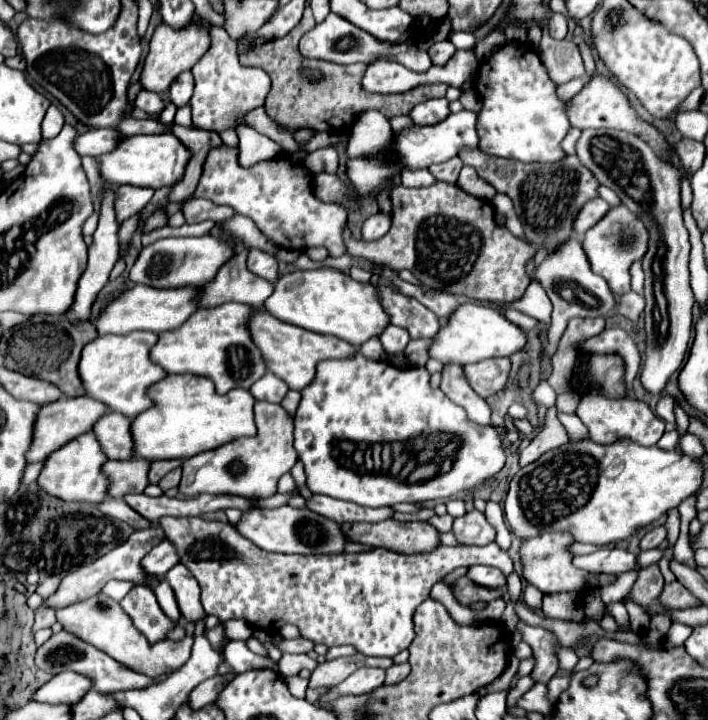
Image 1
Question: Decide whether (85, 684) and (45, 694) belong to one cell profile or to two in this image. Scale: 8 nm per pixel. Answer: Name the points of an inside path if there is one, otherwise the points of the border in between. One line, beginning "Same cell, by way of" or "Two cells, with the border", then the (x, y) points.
Same cell, by way of (65, 688)

